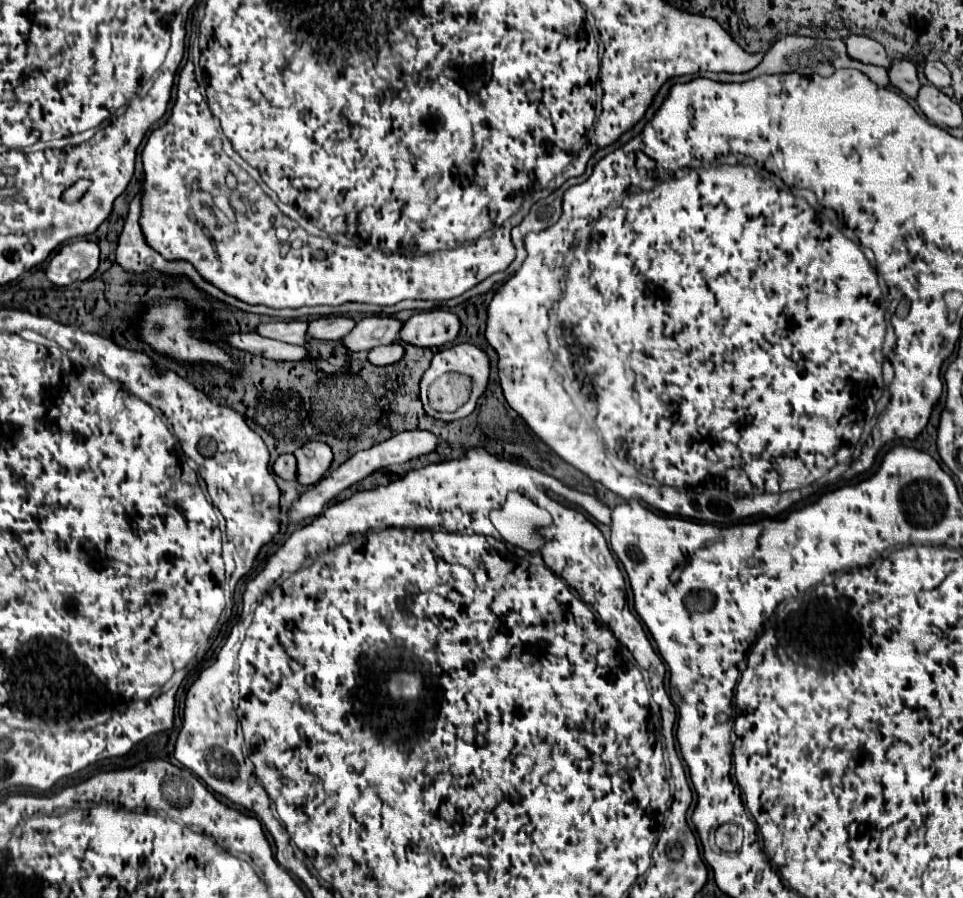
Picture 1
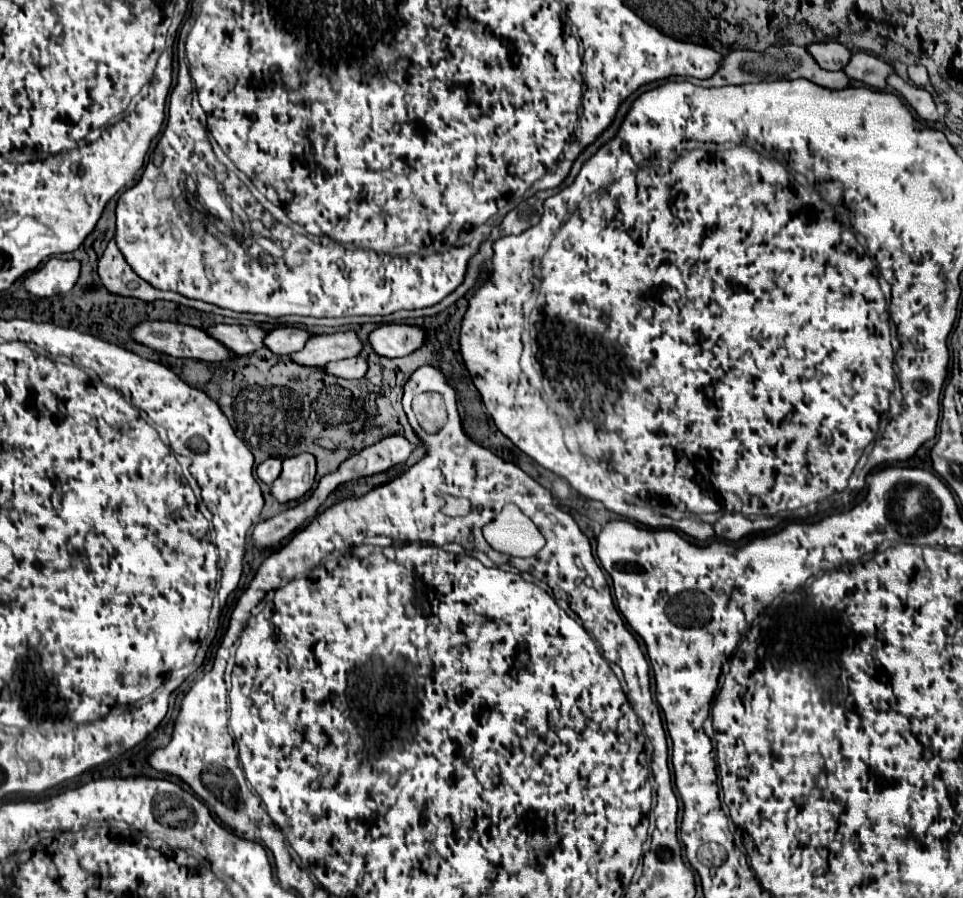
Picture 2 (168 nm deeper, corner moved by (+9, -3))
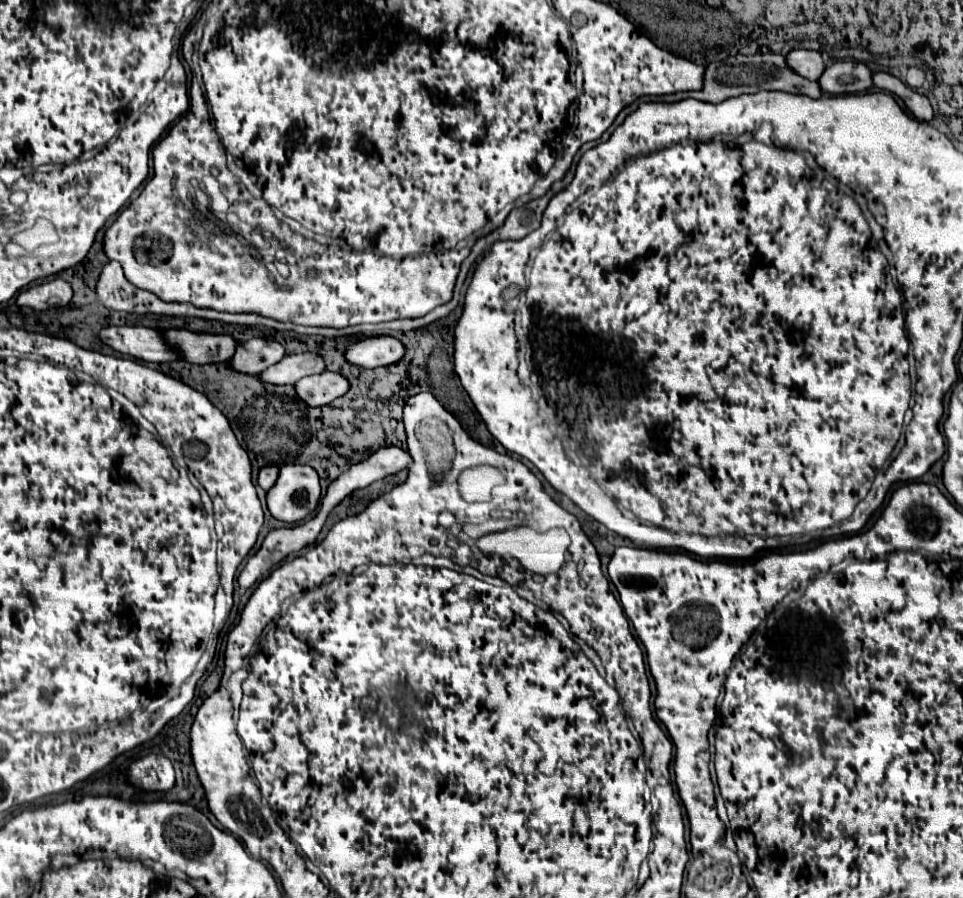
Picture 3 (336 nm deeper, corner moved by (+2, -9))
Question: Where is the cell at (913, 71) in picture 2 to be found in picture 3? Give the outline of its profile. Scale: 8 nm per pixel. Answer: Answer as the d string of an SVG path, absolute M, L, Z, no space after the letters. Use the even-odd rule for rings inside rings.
M908 69L908 73L906 73L906 83L912 87L912 89L920 89L922 85L924 85L924 81L926 81L926 73L922 71L922 69Z

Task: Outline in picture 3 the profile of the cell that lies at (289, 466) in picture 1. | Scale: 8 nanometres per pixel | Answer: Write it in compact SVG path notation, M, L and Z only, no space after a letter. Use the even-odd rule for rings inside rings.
M268 465L268 467L262 467L260 473L258 473L258 483L262 489L272 489L274 483L278 479L278 467L276 465Z

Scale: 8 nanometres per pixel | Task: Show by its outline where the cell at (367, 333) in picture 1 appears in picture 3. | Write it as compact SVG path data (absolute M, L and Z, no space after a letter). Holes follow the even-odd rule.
M300 353L300 355L286 355L280 363L272 365L260 377L264 381L270 381L274 385L294 385L302 377L314 375L314 373L324 373L326 371L326 361L318 353Z

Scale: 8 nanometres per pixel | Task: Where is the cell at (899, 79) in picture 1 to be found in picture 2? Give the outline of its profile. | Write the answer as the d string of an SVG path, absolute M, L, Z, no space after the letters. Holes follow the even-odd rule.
M857 51L851 55L851 59L843 71L853 81L861 81L869 87L883 89L883 87L887 87L885 79L891 73L891 65L887 65L885 61L869 55L869 53Z

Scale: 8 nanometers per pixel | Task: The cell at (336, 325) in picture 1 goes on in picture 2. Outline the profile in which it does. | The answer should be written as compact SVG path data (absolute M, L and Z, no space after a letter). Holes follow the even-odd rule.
M277 327L265 335L263 345L275 355L291 355L299 351L299 347L303 347L309 337L309 333L295 327Z

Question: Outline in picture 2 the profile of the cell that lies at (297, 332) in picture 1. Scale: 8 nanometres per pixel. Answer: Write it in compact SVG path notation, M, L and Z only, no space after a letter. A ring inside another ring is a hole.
M213 325L207 329L207 335L219 339L231 353L247 355L263 347L265 329L255 325Z

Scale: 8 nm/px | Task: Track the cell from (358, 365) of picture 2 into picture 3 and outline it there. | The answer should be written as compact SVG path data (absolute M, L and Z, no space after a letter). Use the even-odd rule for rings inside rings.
M326 371L322 375L310 375L296 383L296 393L312 407L322 407L350 389L350 381L342 373Z

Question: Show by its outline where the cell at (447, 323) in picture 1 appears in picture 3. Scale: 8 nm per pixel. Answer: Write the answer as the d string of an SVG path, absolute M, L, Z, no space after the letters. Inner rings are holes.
M388 335L366 337L366 339L350 345L346 351L346 359L350 363L356 363L366 369L392 365L392 363L400 361L404 355L406 355L406 347L398 339L388 337Z

